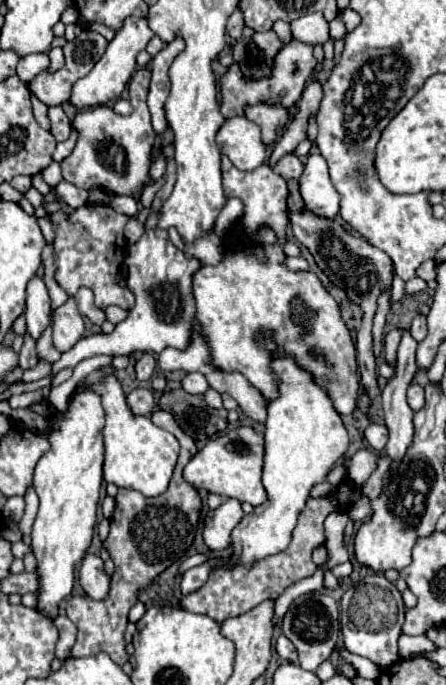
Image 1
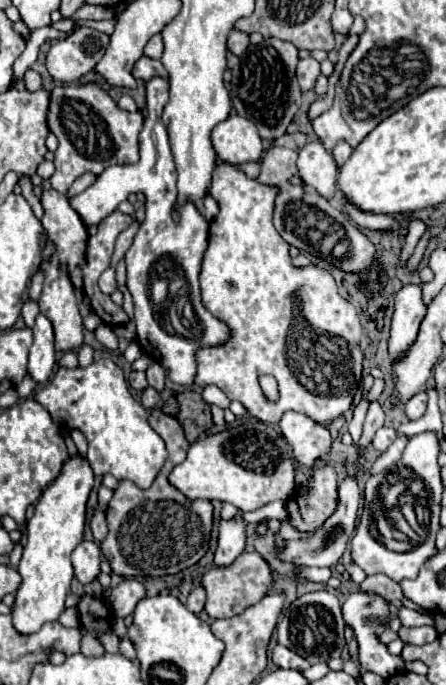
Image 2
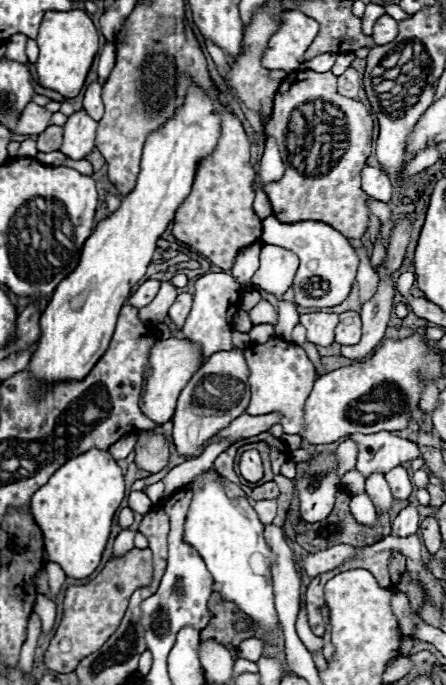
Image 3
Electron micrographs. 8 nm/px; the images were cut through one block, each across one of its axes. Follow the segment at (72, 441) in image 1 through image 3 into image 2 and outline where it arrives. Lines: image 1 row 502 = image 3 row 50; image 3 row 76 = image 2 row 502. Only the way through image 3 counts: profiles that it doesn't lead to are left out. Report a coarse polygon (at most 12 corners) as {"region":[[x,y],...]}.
{"region":[[68,458],[28,520],[12,624],[58,620],[94,484]]}

